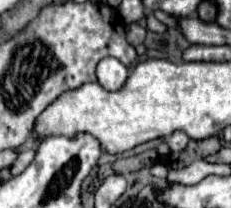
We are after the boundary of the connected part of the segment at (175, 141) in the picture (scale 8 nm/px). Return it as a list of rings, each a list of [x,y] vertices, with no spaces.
[[[175,131],[171,137],[167,137],[167,145],[171,147],[171,151],[177,151],[177,153],[181,153],[189,141],[191,139],[183,131]]]

